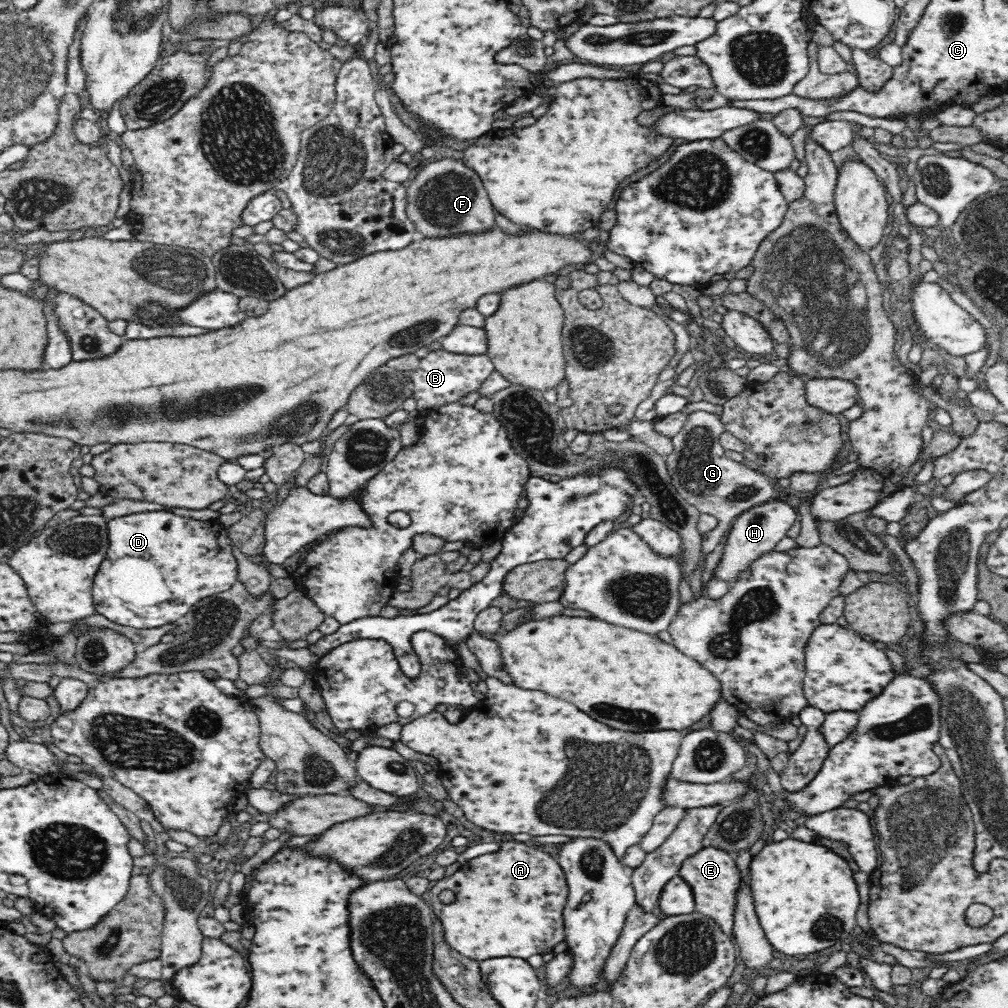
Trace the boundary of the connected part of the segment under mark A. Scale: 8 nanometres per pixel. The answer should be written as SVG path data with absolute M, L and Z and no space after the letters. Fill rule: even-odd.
M507 841L497 852L486 853L461 864L450 877L431 883L425 873L407 877L406 888L418 897L430 888L431 909L440 921L443 939L450 948L472 961L484 961L490 958L514 957L528 959L535 954L545 955L554 946L566 938L564 908L566 908L569 888L561 866L550 853L523 842ZM442 890L452 890L456 900L450 904L440 901L438 894Z

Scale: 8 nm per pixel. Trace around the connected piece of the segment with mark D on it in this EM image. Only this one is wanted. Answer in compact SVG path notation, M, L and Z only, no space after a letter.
M165 510L108 521L109 545L92 587L95 612L122 626L158 628L183 618L203 598L232 588L238 569L226 529L218 518L200 521Z

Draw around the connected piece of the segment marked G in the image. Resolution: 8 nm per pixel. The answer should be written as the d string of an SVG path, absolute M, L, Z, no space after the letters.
M692 412L684 428L671 438L672 450L664 456L674 489L701 513L711 514L718 519L718 526L702 537L702 547L706 554L712 552L718 542L722 542L730 524L741 512L766 503L774 492L774 486L770 485L767 475L725 456L725 450L718 441L724 430L721 418L716 412Z

